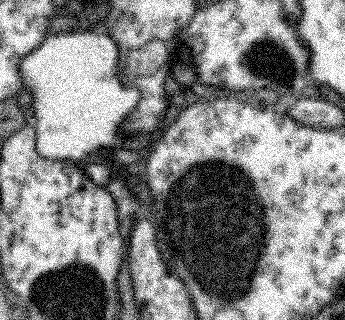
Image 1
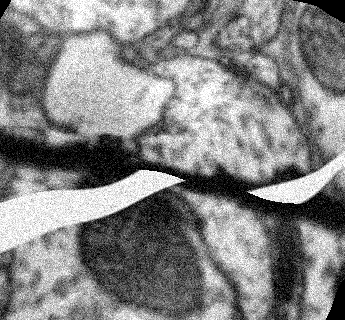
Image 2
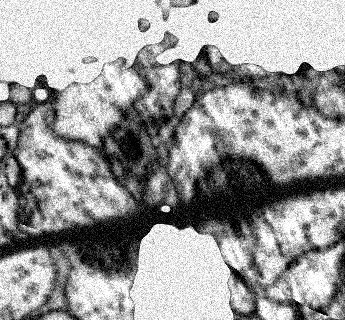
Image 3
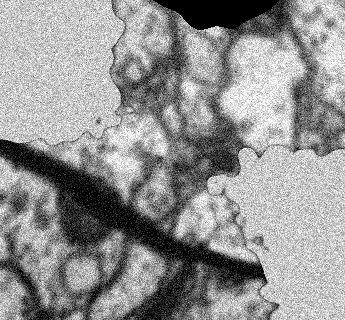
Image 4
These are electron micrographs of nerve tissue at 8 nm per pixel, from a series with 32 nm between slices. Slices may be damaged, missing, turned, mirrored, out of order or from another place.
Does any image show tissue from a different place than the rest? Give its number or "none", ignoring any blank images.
none

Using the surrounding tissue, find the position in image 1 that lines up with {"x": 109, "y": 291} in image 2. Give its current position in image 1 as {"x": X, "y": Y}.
{"x": 261, "y": 217}

